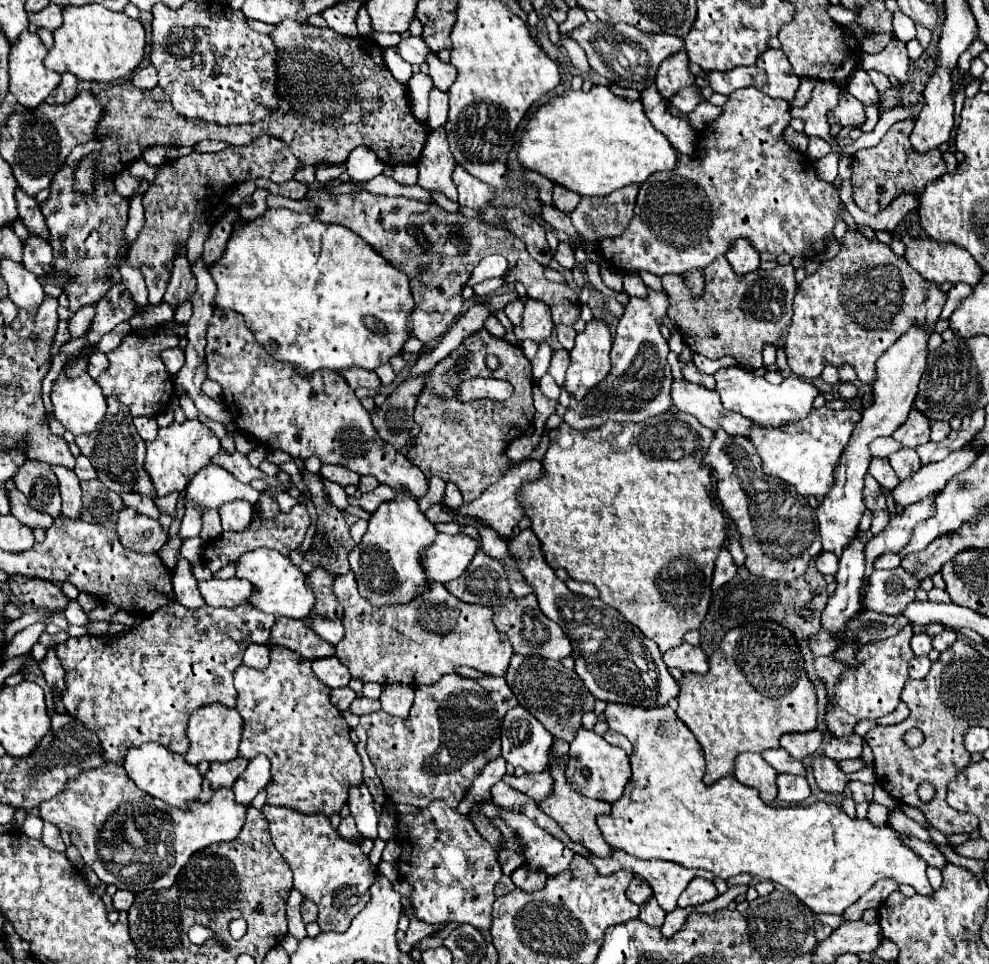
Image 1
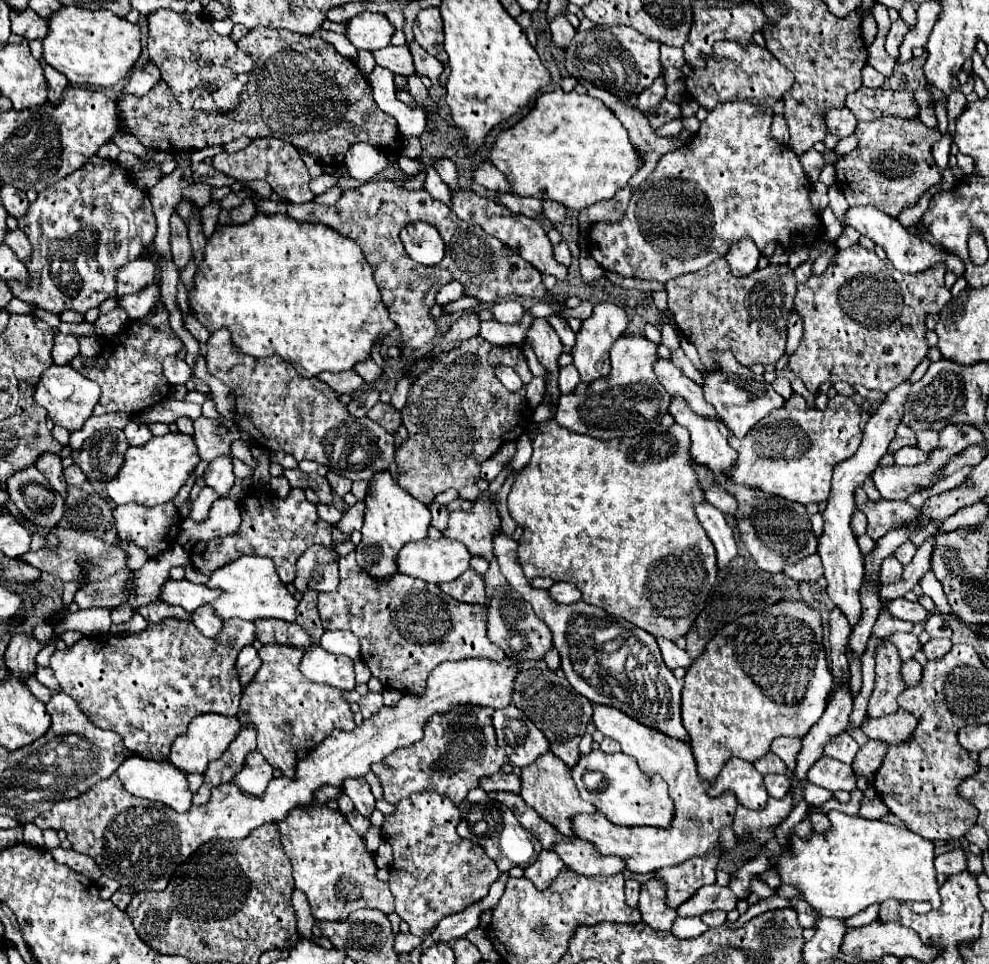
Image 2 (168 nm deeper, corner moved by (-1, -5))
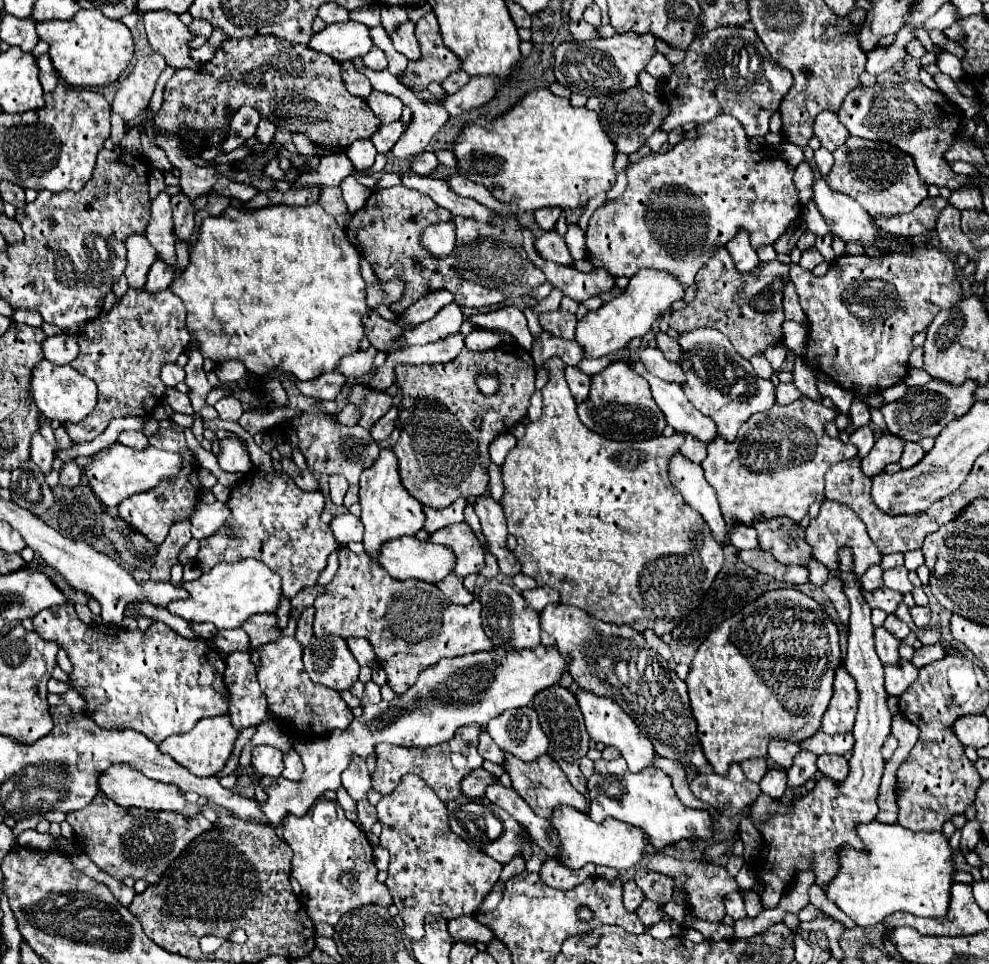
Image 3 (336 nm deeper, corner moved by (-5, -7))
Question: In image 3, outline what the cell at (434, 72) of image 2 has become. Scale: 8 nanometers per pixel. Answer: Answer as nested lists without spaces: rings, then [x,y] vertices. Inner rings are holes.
[[[410,20],[402,22],[392,34],[392,44],[398,52],[402,52],[408,60],[418,60],[420,58],[420,48],[418,48],[418,42],[416,42],[416,36],[414,36],[414,24]]]

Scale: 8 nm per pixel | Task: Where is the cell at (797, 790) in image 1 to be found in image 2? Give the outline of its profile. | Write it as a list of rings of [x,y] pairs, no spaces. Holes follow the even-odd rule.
[[[766,774],[764,784],[772,798],[784,798],[792,790],[792,780],[788,776],[780,776],[780,774]]]

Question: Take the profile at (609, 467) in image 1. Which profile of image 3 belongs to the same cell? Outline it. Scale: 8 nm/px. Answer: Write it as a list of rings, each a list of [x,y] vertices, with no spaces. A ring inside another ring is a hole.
[[[552,358],[544,366],[550,370],[550,382],[542,390],[542,394],[544,394],[542,416],[536,422],[526,424],[526,434],[522,438],[518,438],[516,446],[508,452],[506,460],[500,466],[502,468],[502,482],[504,482],[504,496],[502,496],[500,502],[504,506],[508,532],[514,534],[514,538],[518,542],[516,548],[514,548],[514,556],[522,566],[522,574],[532,576],[538,582],[538,586],[546,584],[546,586],[558,590],[562,604],[576,606],[584,612],[588,612],[590,616],[602,620],[602,622],[618,624],[618,626],[628,624],[636,632],[642,632],[642,630],[650,628],[658,636],[664,634],[664,632],[672,632],[676,628],[676,624],[692,610],[694,602],[698,600],[694,596],[704,596],[704,592],[710,588],[710,584],[714,582],[716,574],[722,568],[722,546],[712,538],[712,532],[710,532],[708,524],[702,520],[702,516],[698,516],[698,512],[694,512],[682,500],[682,494],[678,494],[676,488],[668,480],[668,456],[678,452],[680,444],[684,442],[684,436],[682,434],[674,434],[670,438],[656,436],[656,438],[650,438],[650,440],[644,440],[644,442],[634,442],[634,444],[606,440],[606,438],[590,432],[578,420],[574,398],[572,398],[572,394],[568,390],[568,384],[564,380],[564,362],[560,358]]]

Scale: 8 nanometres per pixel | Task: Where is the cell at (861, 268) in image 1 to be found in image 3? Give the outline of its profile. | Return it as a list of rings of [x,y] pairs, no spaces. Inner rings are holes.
[[[926,244],[914,246],[914,256],[882,254],[882,256],[878,256],[878,258],[872,258],[872,256],[866,256],[866,254],[862,254],[862,256],[844,254],[844,256],[840,256],[840,258],[832,260],[828,272],[826,272],[824,276],[820,276],[820,278],[816,278],[812,272],[800,268],[798,264],[790,264],[790,280],[792,280],[794,286],[798,288],[796,292],[798,292],[798,298],[800,298],[800,306],[802,306],[804,314],[806,314],[808,320],[810,320],[810,326],[808,326],[808,342],[806,342],[806,358],[804,358],[806,364],[808,364],[810,368],[826,374],[828,378],[832,378],[832,382],[838,384],[840,388],[844,388],[844,390],[848,390],[848,392],[854,392],[854,394],[858,394],[858,396],[868,396],[868,394],[872,394],[872,392],[882,392],[882,390],[886,390],[886,388],[902,382],[902,380],[906,378],[906,374],[908,374],[908,364],[906,364],[906,362],[908,362],[908,356],[910,356],[910,352],[912,352],[912,336],[914,336],[916,332],[926,330],[928,324],[934,320],[934,316],[936,316],[940,310],[950,310],[950,308],[954,308],[954,306],[962,300],[962,286],[960,286],[960,282],[956,280],[954,262],[948,258],[948,254],[940,252],[940,250],[934,248],[934,246],[926,246]]]

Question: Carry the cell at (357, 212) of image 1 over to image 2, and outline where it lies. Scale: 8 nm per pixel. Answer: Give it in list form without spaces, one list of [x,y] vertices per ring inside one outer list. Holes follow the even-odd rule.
[[[382,180],[382,182],[366,182],[360,188],[344,190],[342,198],[332,204],[316,204],[316,202],[304,202],[304,204],[282,204],[274,202],[270,198],[262,198],[258,192],[246,188],[242,192],[230,192],[226,198],[222,198],[218,204],[222,210],[232,210],[234,206],[240,206],[246,198],[258,198],[258,214],[284,214],[290,218],[296,218],[298,222],[320,222],[336,232],[352,238],[364,252],[368,264],[374,268],[376,284],[380,286],[382,300],[390,312],[390,318],[394,318],[402,344],[410,350],[418,350],[426,344],[430,344],[437,334],[437,322],[430,317],[429,312],[434,306],[438,290],[448,284],[450,280],[458,280],[466,286],[466,294],[478,296],[482,302],[496,302],[498,298],[506,296],[530,296],[538,300],[550,298],[548,288],[542,284],[542,274],[530,262],[514,254],[506,244],[502,244],[498,238],[488,236],[480,226],[472,226],[456,218],[456,214],[442,202],[434,200],[428,192],[408,192],[402,188],[396,188],[394,182]],[[424,220],[440,232],[446,244],[444,260],[436,266],[422,266],[414,262],[400,240],[400,230],[408,222]]]

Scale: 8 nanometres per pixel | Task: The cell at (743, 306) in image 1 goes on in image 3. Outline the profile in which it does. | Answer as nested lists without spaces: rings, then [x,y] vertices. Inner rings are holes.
[[[722,246],[698,270],[696,300],[690,302],[684,310],[672,312],[670,328],[674,328],[678,334],[694,328],[716,328],[730,338],[732,346],[744,358],[752,358],[754,354],[762,354],[766,348],[782,340],[782,328],[780,328],[784,320],[782,290],[786,282],[788,282],[788,264],[782,264],[778,260],[760,262],[754,272],[742,274],[736,272],[730,254]]]

